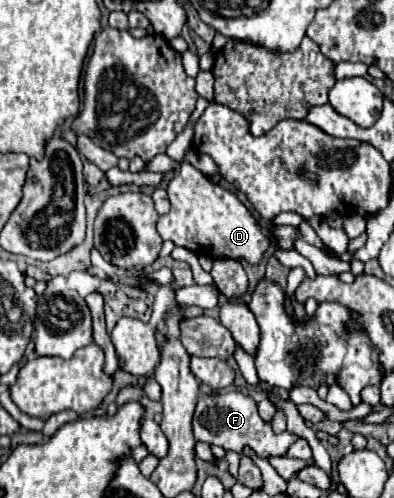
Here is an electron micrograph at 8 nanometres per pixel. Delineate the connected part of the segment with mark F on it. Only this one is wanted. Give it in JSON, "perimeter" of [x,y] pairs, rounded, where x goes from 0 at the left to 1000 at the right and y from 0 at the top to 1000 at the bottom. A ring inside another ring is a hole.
{"perimeter":[[[604,783],[574,787],[574,791],[528,791],[528,795],[513,795],[503,803],[487,851],[492,851],[492,880],[497,884],[513,884],[523,892],[553,892],[569,904],[594,904],[594,908],[609,908],[614,896],[629,892],[665,920],[721,916],[726,904],[736,900],[736,892],[756,884],[756,876],[741,871],[741,867],[716,867],[716,871],[701,876],[690,867],[690,855],[675,851],[655,835],[650,807],[635,795],[624,795],[624,791],[604,787]]]}

